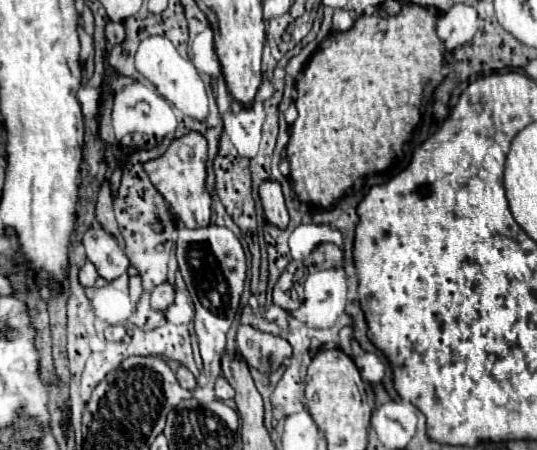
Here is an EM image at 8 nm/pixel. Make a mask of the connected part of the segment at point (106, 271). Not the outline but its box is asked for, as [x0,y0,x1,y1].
[82,227,130,281]

